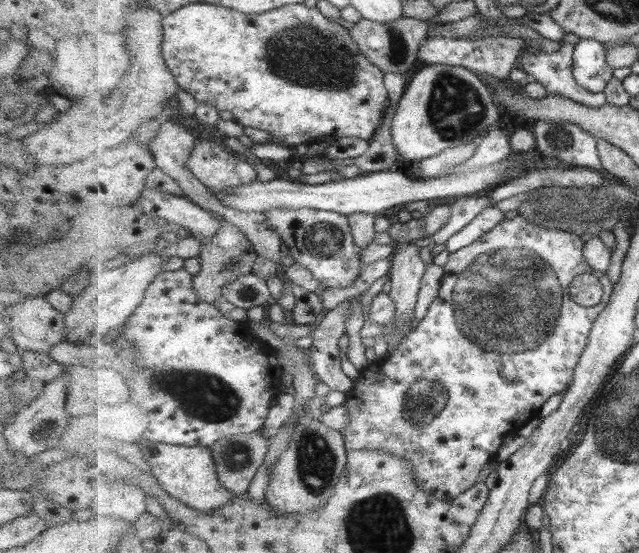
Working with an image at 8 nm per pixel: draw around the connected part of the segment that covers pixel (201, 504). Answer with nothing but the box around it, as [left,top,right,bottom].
[140,441,236,514]

